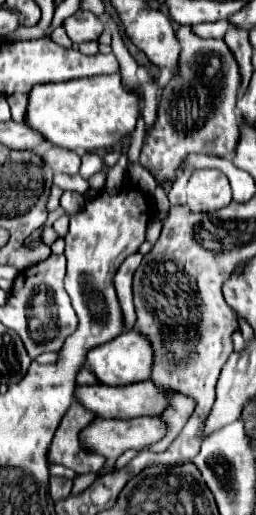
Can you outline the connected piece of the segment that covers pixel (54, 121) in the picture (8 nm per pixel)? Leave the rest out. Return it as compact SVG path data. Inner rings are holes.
M120 74L78 78L60 84L52 82L30 90L24 122L58 148L94 152L98 148L106 148L110 136L118 130L120 140L132 134L138 118L138 104L138 96L122 86Z

